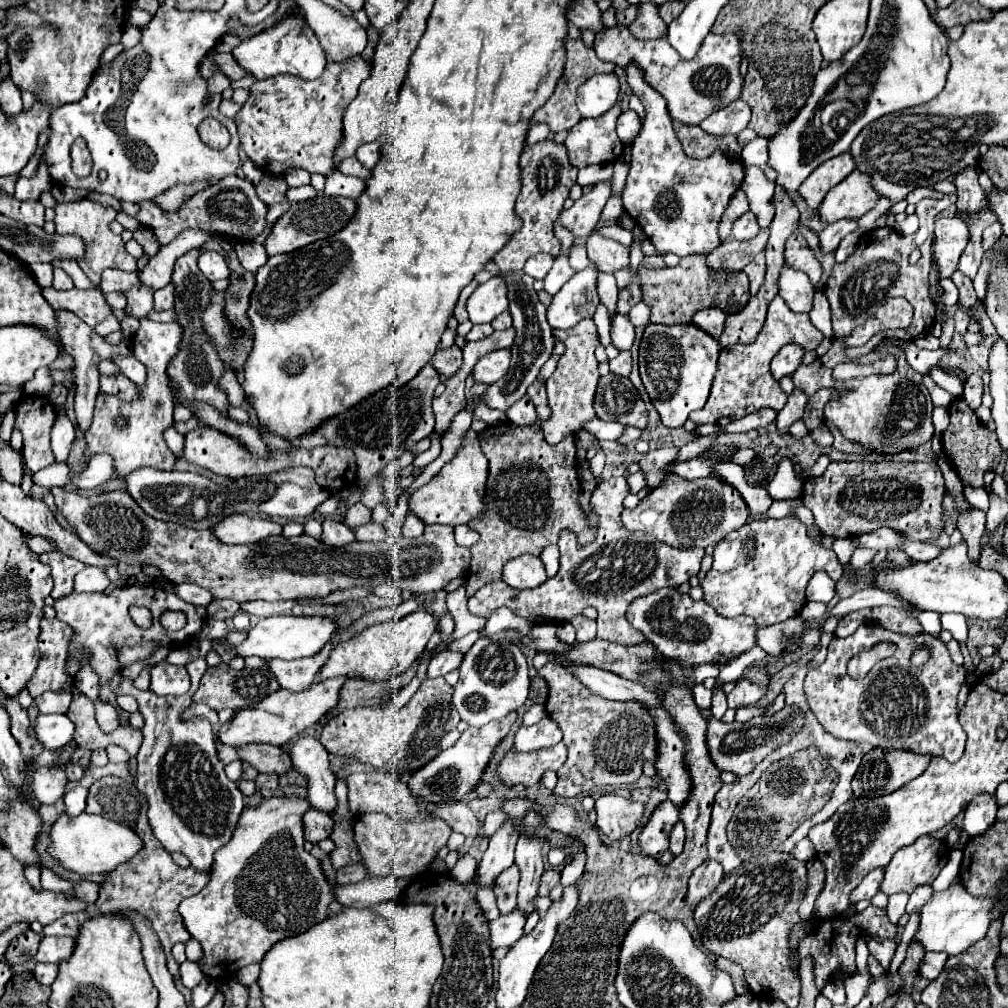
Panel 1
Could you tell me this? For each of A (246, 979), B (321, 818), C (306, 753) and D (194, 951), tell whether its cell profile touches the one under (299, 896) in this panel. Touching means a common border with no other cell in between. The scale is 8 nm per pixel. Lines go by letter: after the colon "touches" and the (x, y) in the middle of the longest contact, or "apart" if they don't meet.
A: touches (244, 966)
B: touches (303, 823)
C: touches (309, 802)
D: touches (200, 947)

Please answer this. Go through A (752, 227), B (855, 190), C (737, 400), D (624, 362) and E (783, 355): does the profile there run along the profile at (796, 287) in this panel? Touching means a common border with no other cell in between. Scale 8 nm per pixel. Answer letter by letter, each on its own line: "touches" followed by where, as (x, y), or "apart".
A: apart
B: apart
C: touches (789, 307)
D: apart
E: apart

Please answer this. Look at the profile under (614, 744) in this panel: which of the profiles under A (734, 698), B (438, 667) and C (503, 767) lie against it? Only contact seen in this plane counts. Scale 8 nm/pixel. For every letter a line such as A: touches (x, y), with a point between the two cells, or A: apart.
A: apart
B: apart
C: touches (566, 755)

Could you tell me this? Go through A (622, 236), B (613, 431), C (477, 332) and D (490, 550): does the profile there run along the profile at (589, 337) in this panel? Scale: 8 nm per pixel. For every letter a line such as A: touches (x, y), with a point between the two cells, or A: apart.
A: apart
B: touches (588, 422)
C: apart
D: touches (553, 444)

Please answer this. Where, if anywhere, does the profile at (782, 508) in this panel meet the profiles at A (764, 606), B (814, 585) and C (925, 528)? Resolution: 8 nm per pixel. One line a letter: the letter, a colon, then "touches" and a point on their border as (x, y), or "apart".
A: touches (797, 520)
B: apart
C: touches (812, 515)

